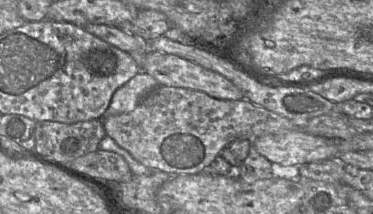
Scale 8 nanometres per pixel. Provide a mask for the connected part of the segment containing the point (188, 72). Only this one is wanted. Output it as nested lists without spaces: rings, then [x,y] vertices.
[[[150,51],[141,71],[153,76],[159,85],[198,90],[221,100],[243,99],[243,93],[226,77],[175,54]]]

